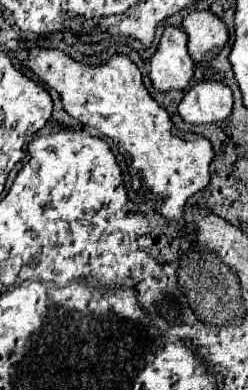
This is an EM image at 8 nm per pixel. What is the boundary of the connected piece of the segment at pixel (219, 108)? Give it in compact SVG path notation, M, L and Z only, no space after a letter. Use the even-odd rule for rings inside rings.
M198 80L188 90L184 90L178 112L186 122L192 124L224 120L232 112L232 92L224 82Z

